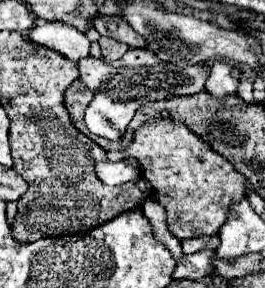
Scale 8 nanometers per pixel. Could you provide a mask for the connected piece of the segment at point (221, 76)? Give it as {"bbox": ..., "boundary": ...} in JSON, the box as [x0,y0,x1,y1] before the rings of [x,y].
{"bbox":[205,61,239,97],"boundary":[[[215,61],[211,67],[211,73],[207,77],[207,85],[205,89],[213,95],[213,97],[227,97],[227,95],[235,95],[239,87],[239,79],[233,79],[229,73],[229,65],[223,61]]]}

